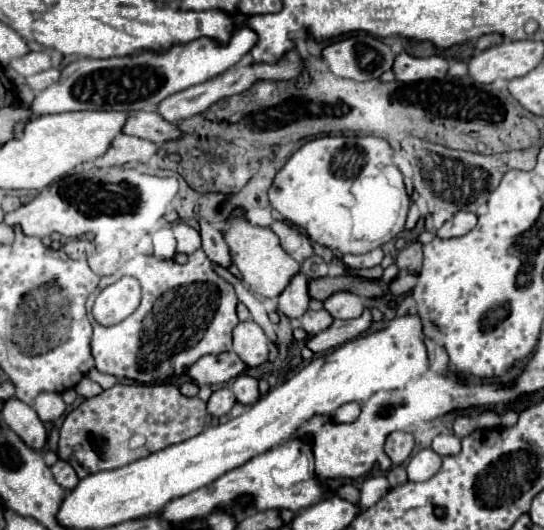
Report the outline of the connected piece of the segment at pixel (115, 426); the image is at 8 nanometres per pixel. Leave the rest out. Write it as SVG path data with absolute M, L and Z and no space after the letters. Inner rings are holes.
M115 384L99 396L87 398L79 408L65 416L59 430L59 458L69 462L79 478L85 478L101 470L121 468L151 452L163 450L169 444L183 442L203 428L205 402L201 398L187 398L173 384ZM135 434L145 436L145 442L139 448L129 448L129 440Z

